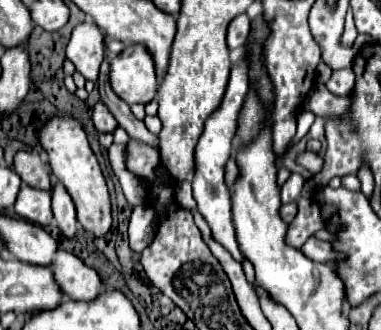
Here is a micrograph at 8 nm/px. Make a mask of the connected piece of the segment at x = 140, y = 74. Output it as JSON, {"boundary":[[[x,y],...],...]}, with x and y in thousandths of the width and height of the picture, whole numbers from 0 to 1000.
{"boundary":[[[346,136],[289,179],[289,252],[331,312],[394,312],[409,288],[415,233],[388,148]]]}

